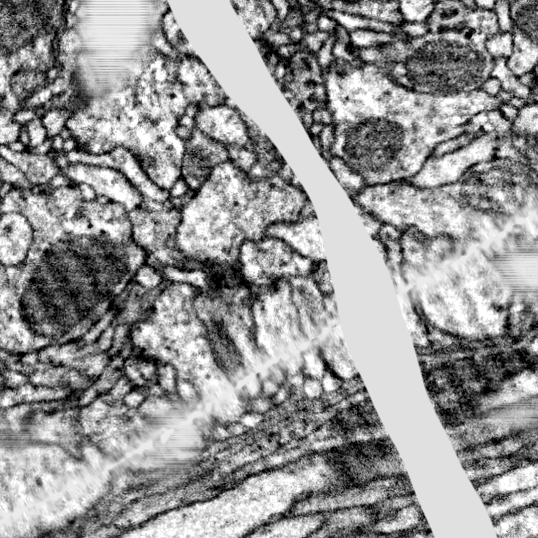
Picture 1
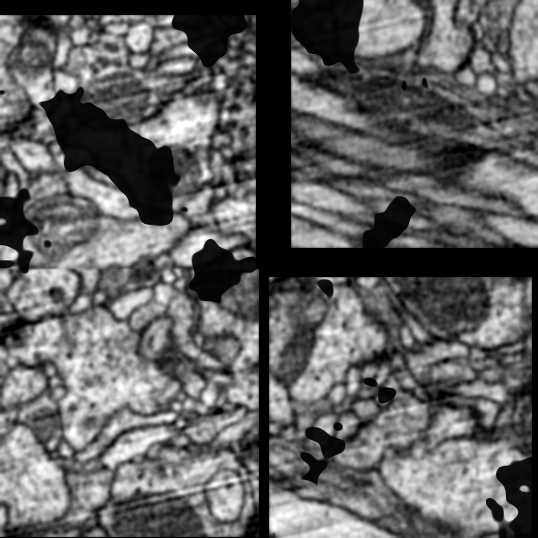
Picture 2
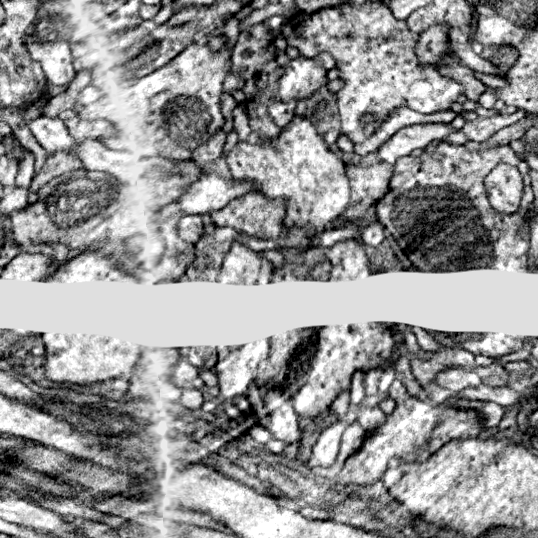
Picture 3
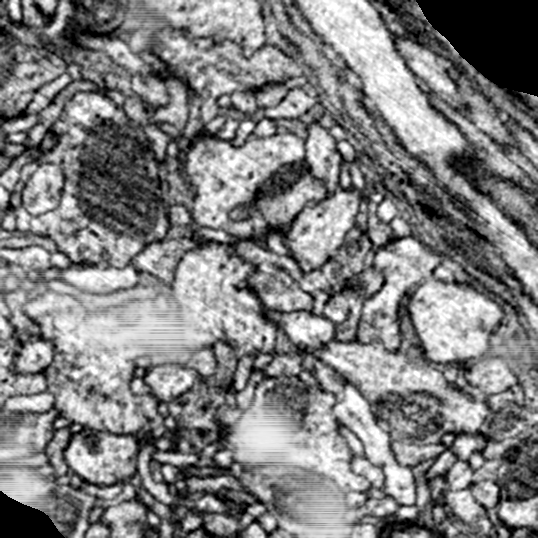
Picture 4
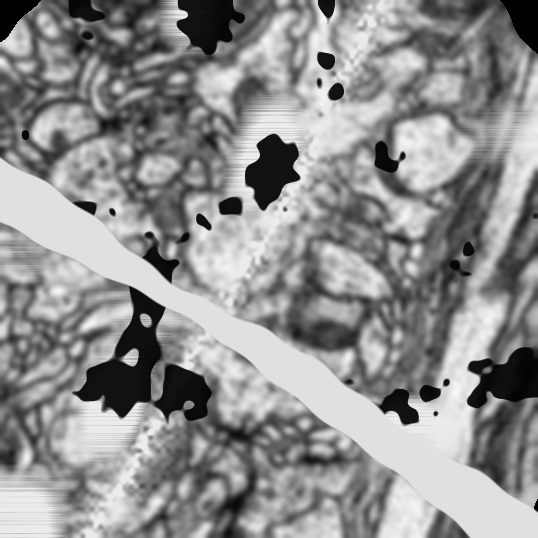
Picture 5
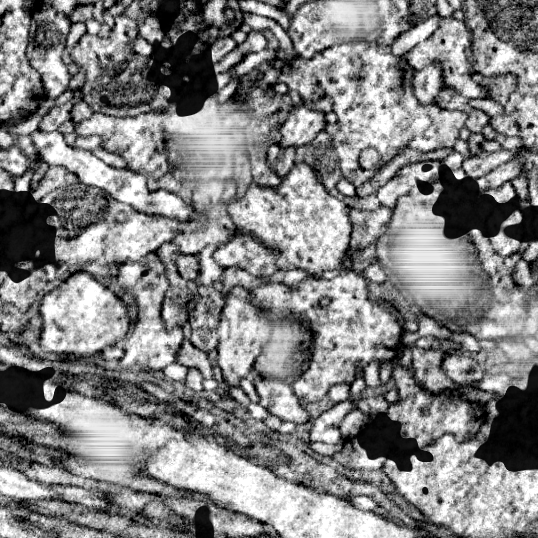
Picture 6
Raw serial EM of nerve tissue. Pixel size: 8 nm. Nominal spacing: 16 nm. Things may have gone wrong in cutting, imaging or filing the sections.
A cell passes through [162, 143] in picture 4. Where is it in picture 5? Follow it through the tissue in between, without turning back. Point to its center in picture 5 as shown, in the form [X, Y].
[200, 445]

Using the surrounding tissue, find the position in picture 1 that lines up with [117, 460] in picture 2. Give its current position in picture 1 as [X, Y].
[125, 201]

